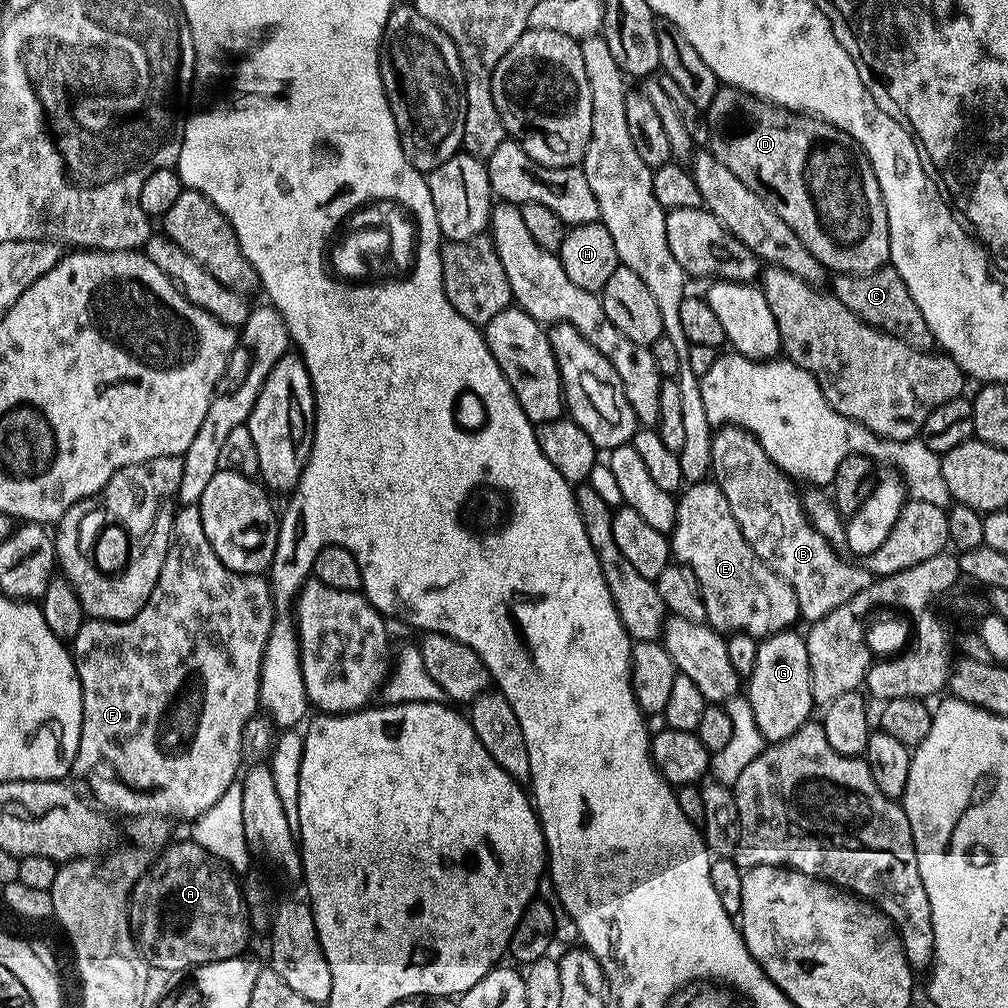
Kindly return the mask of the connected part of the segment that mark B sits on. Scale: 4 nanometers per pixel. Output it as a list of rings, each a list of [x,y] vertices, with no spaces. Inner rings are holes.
[[[720,426],[713,431],[710,472],[722,494],[726,494],[730,514],[734,514],[754,554],[758,554],[758,558],[769,564],[794,590],[800,615],[805,621],[826,618],[830,610],[842,606],[872,584],[874,577],[867,568],[851,559],[843,560],[841,553],[814,530],[804,512],[801,493],[792,489],[793,481],[781,472],[766,450],[762,450],[744,428]]]

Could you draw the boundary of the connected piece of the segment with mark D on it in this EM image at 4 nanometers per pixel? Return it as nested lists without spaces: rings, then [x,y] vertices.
[[[731,86],[717,87],[714,102],[706,110],[708,128],[712,131],[712,155],[738,177],[754,194],[758,194],[802,238],[802,246],[822,262],[829,273],[848,272],[852,276],[873,272],[889,263],[890,234],[886,206],[878,186],[878,178],[853,136],[838,126],[803,112],[790,112],[760,100],[748,92]]]

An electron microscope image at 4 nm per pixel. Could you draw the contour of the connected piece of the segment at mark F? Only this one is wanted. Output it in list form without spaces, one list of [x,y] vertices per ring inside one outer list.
[[[186,504],[177,507],[172,518],[172,542],[168,546],[166,562],[162,566],[162,575],[159,576],[158,586],[154,586],[154,594],[150,594],[146,606],[142,606],[142,610],[138,610],[138,614],[134,614],[134,618],[130,618],[129,620],[85,619],[82,630],[78,630],[76,637],[70,641],[72,661],[76,664],[76,673],[80,679],[80,689],[82,690],[82,734],[78,738],[78,754],[72,763],[72,772],[78,779],[85,780],[85,782],[88,783],[89,790],[96,795],[97,801],[95,800],[95,803],[97,805],[103,806],[105,809],[113,808],[113,810],[108,809],[113,813],[125,812],[125,814],[128,815],[128,818],[135,818],[137,816],[162,816],[165,818],[173,818],[172,816],[177,816],[180,820],[191,822],[197,820],[197,818],[202,814],[206,814],[206,810],[210,810],[210,806],[214,806],[214,802],[218,802],[218,798],[222,798],[222,794],[226,794],[226,790],[230,790],[230,786],[237,783],[238,777],[242,772],[242,767],[240,768],[240,755],[242,755],[243,752],[246,752],[244,727],[248,725],[249,720],[253,719],[255,712],[252,711],[257,711],[260,703],[260,667],[262,666],[264,651],[266,650],[266,642],[270,638],[273,619],[274,605],[272,603],[272,590],[269,581],[260,574],[247,576],[246,574],[238,574],[234,570],[222,566],[218,554],[214,554],[214,546],[210,546],[210,538],[206,538],[206,530],[202,530],[202,514],[200,513],[200,505]]]

